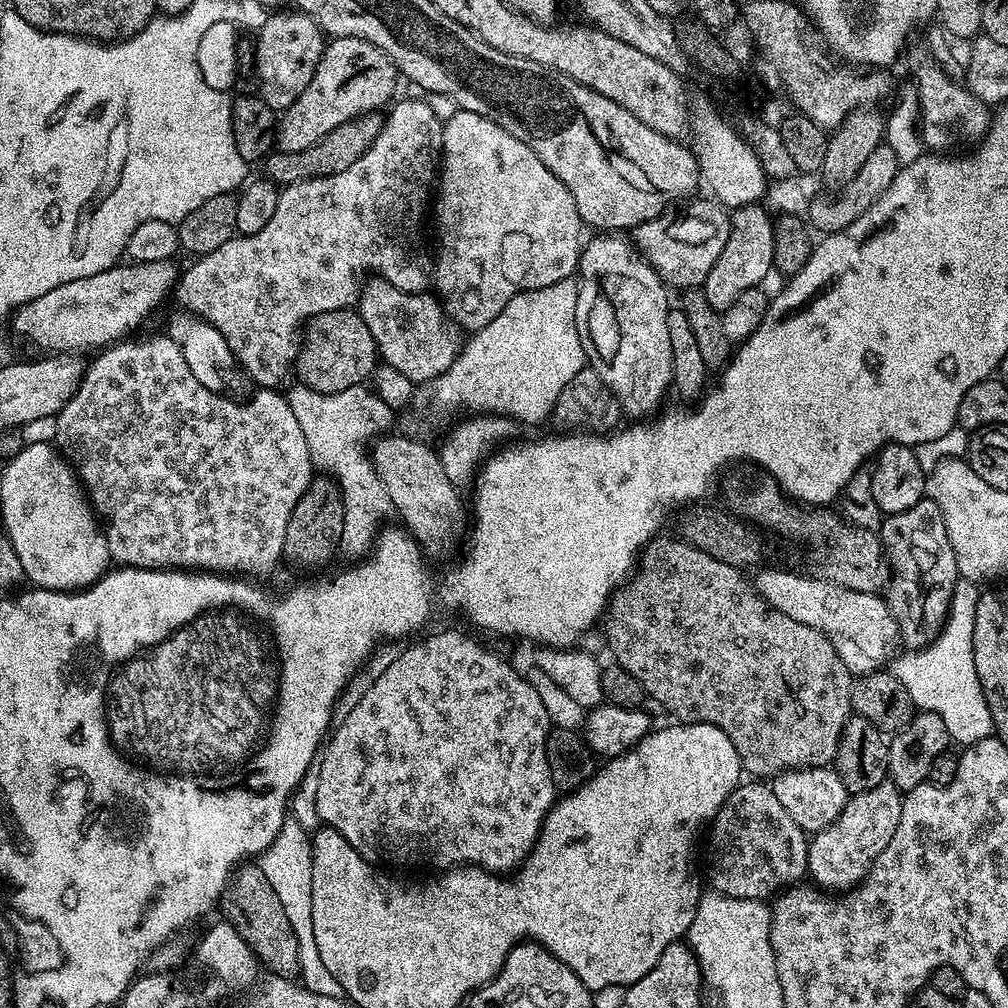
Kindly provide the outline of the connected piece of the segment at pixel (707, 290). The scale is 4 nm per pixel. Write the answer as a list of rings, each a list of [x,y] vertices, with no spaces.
[[[759,203],[746,205],[744,208],[735,209],[732,216],[732,233],[726,242],[726,246],[716,265],[712,267],[707,279],[704,280],[702,291],[705,298],[710,302],[710,306],[714,306],[714,310],[718,310],[723,314],[729,306],[731,306],[746,290],[751,288],[759,288],[765,282],[768,271],[773,271],[774,261],[776,258],[776,226],[773,217],[768,217],[766,209],[762,208]]]

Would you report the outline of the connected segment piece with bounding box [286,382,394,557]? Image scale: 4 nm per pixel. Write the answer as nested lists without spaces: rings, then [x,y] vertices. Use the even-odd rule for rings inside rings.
[[[296,382],[287,389],[286,395],[294,418],[298,418],[298,426],[302,426],[302,434],[306,434],[313,469],[331,476],[340,487],[344,503],[340,539],[343,551],[345,548],[350,555],[363,557],[373,547],[382,528],[380,523],[393,511],[390,494],[372,465],[370,445],[391,429],[388,427],[392,424],[394,409],[368,386],[322,394]]]

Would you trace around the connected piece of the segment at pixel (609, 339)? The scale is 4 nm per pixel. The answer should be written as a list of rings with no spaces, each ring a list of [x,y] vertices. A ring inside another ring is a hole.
[[[596,234],[592,241],[589,239],[583,245],[580,253],[580,266],[578,269],[578,283],[580,286],[580,294],[578,296],[578,310],[576,311],[576,321],[578,322],[578,330],[580,331],[580,341],[584,347],[584,355],[587,363],[590,365],[591,371],[596,372],[601,378],[602,382],[608,385],[612,390],[613,397],[617,404],[625,413],[628,412],[632,418],[648,418],[653,415],[652,411],[659,406],[664,400],[664,395],[668,392],[668,387],[671,389],[674,384],[674,353],[672,350],[672,337],[674,335],[674,328],[668,325],[668,292],[660,275],[648,263],[648,259],[644,253],[636,247],[631,239],[628,240],[627,235],[624,234]]]

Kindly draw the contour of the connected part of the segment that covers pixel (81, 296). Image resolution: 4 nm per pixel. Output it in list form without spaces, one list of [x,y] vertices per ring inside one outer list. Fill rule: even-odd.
[[[172,260],[142,263],[122,262],[110,270],[91,275],[90,278],[75,279],[64,283],[54,290],[40,295],[29,303],[23,304],[13,313],[10,326],[22,338],[39,346],[48,354],[78,354],[88,348],[98,348],[110,344],[134,328],[138,327],[169,292],[178,280],[175,263]]]

